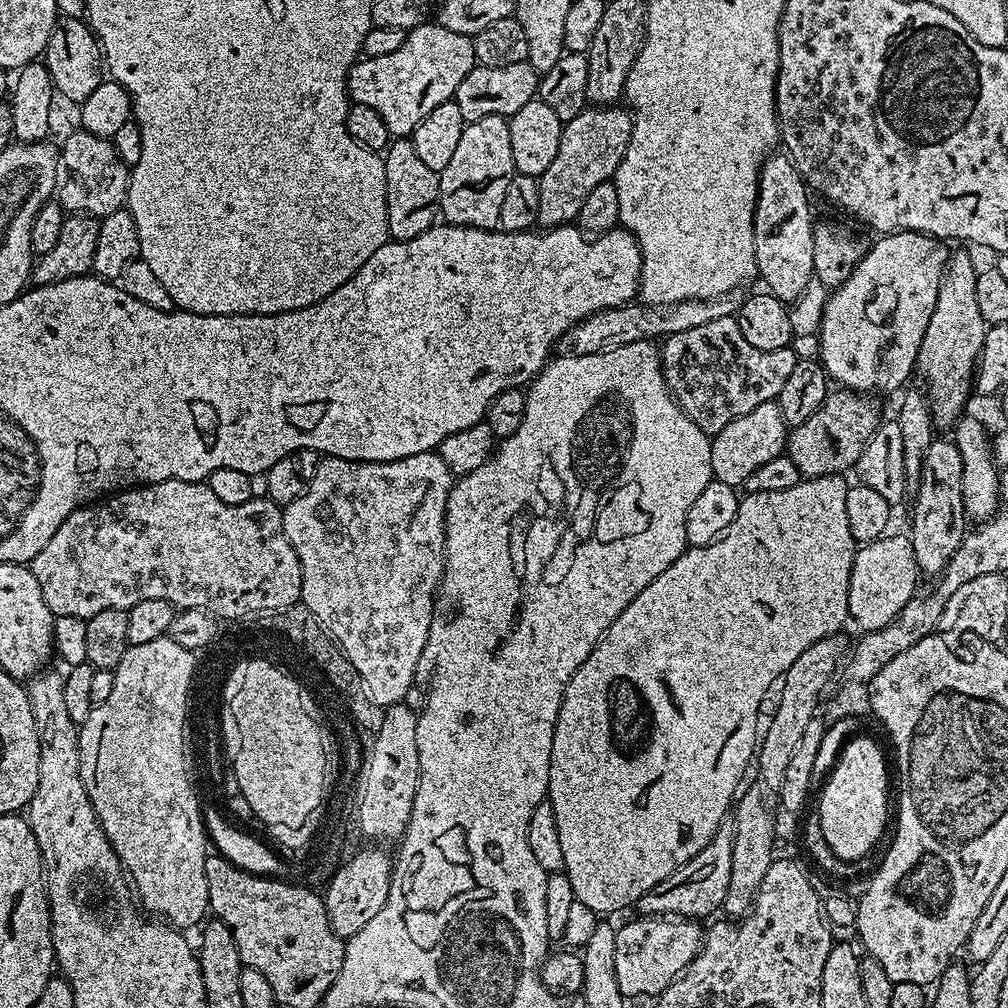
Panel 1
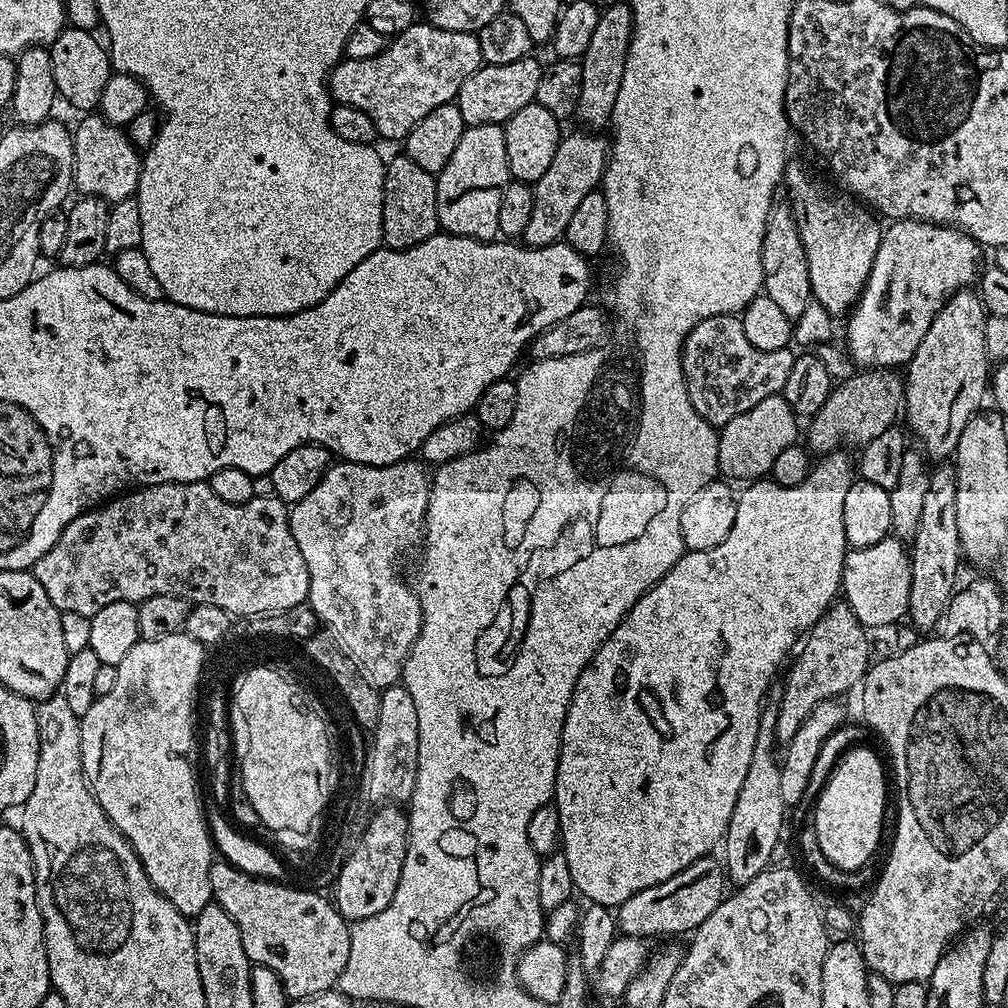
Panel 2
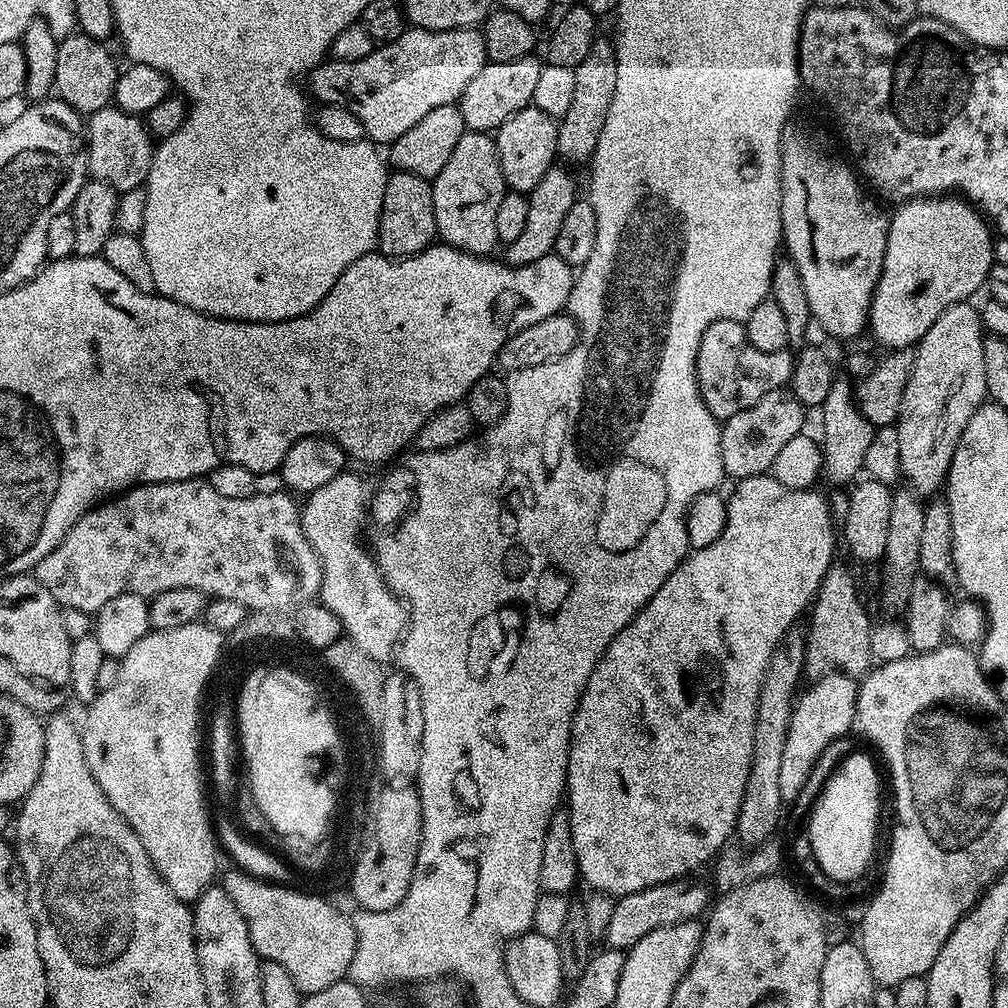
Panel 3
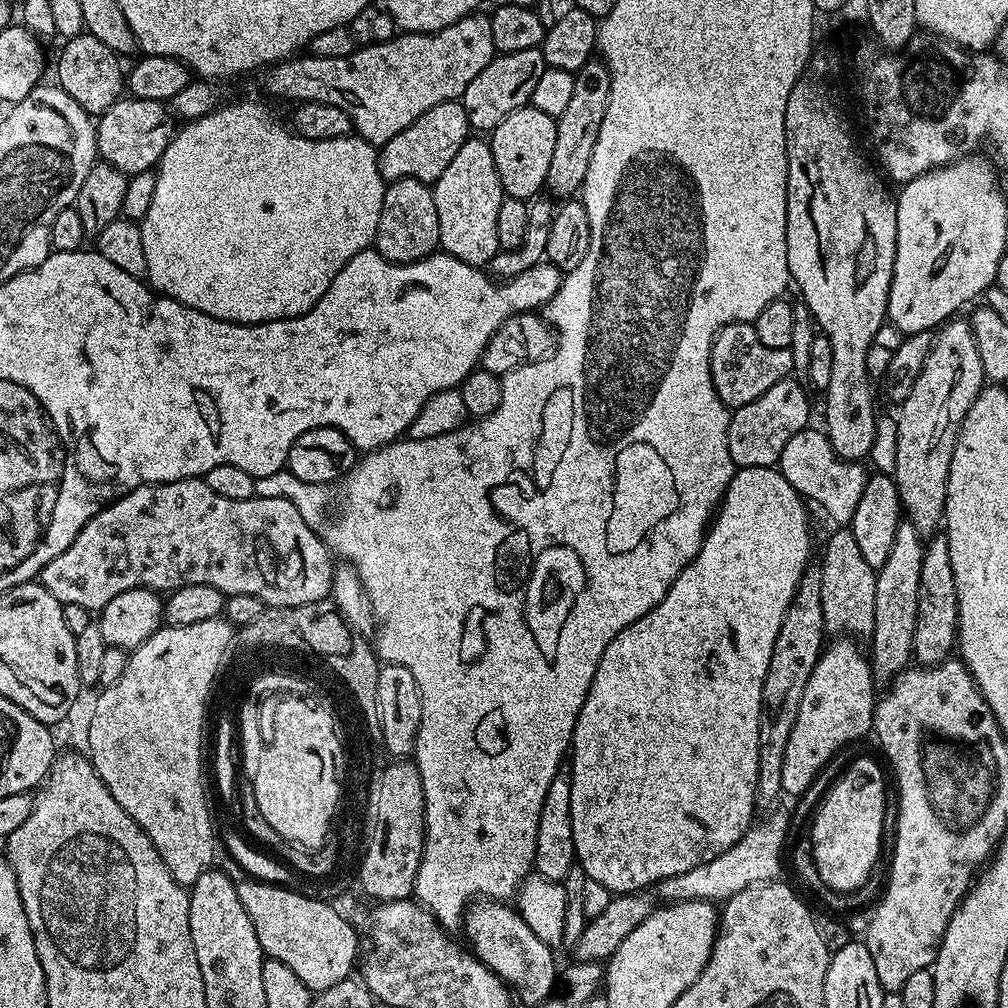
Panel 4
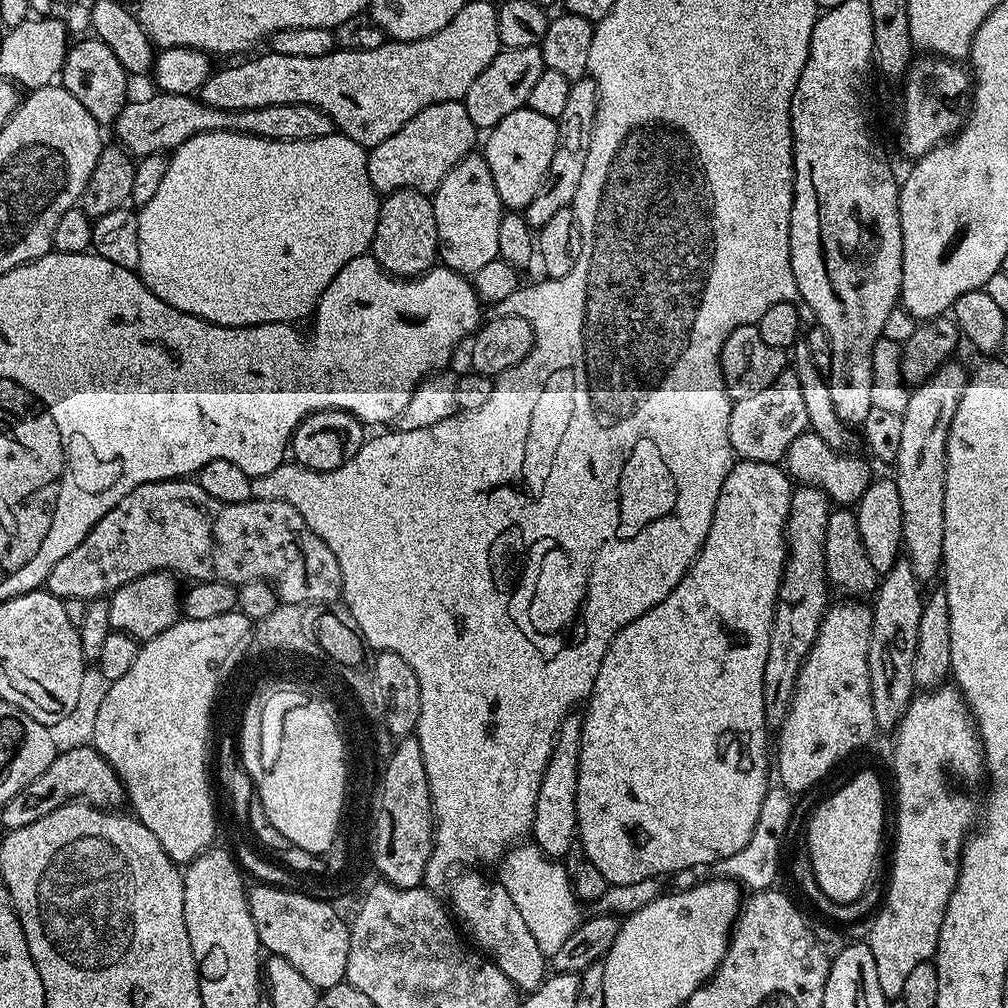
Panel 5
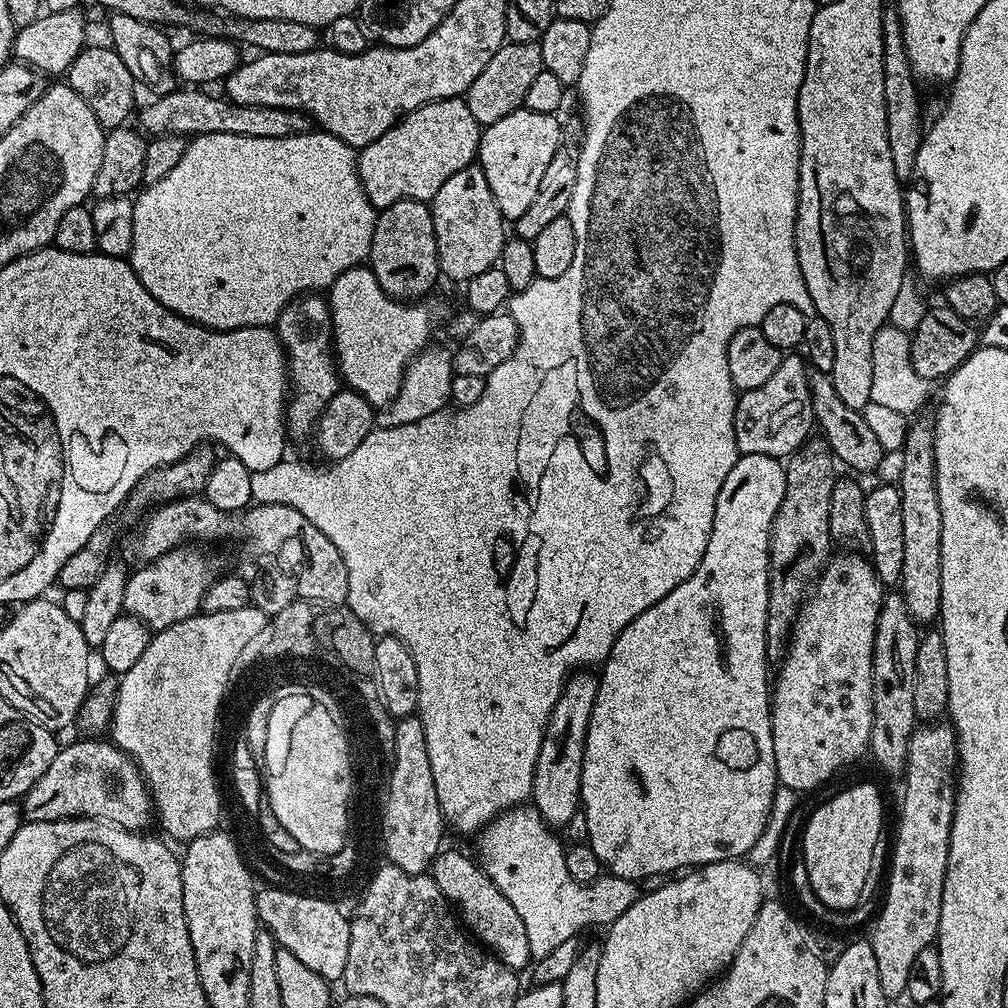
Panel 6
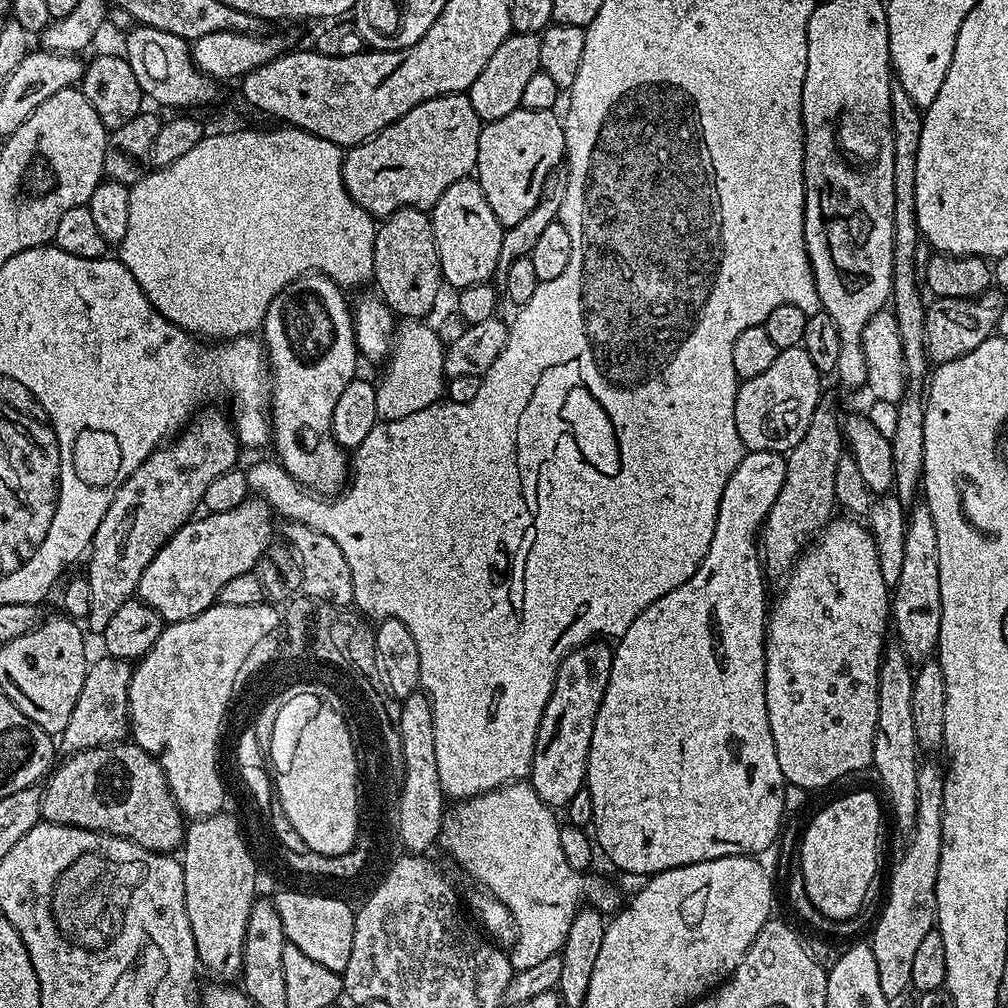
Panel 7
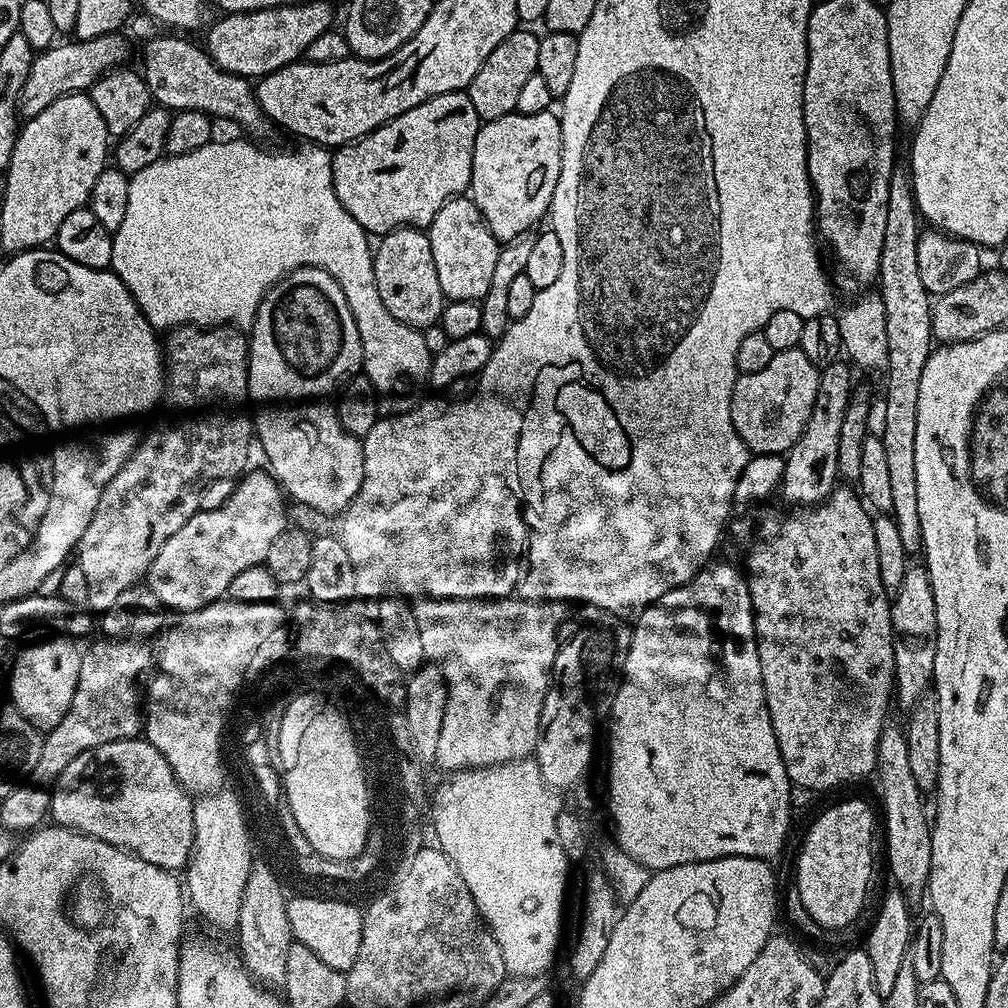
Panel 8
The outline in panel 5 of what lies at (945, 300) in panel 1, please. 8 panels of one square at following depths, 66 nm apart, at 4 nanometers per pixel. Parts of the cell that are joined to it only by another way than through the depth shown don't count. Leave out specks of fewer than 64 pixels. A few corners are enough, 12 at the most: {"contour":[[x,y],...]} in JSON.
{"contour":[[969,369],[911,389],[894,479],[917,580],[941,575],[946,442]]}

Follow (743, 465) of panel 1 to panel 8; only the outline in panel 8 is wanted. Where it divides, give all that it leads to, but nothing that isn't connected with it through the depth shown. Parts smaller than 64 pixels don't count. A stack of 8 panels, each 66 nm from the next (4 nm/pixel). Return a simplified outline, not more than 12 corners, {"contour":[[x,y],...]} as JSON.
{"contour":[[801,348],[737,375],[730,418],[749,453],[784,454],[820,393]]}

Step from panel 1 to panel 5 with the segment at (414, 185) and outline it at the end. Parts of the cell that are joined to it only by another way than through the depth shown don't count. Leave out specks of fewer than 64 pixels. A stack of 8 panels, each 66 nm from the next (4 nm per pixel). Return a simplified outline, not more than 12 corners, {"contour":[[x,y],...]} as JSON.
{"contour":[[387,193],[370,255],[389,276],[434,267],[438,226],[431,199]]}

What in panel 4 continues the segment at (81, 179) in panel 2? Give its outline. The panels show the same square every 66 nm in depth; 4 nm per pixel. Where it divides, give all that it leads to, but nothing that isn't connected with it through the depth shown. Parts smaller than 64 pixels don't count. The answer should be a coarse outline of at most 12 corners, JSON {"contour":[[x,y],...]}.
{"contour":[[116,100],[95,125],[99,159],[153,171],[178,131],[167,103]]}

